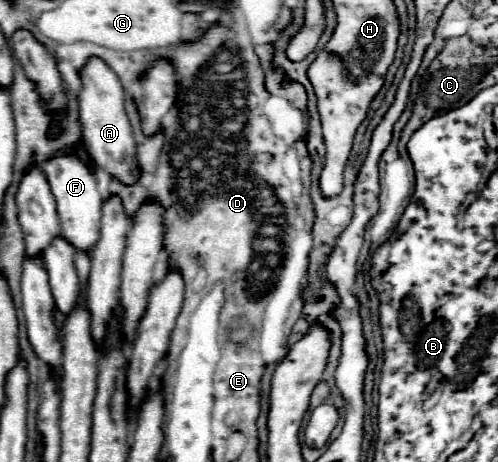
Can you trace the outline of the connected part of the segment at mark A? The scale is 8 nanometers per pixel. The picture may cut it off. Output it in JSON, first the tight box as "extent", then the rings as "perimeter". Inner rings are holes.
{"extent":[78,58,140,184],"perimeter":[[[90,58],[86,68],[82,70],[82,92],[78,100],[84,146],[92,162],[104,168],[112,178],[120,180],[122,184],[134,184],[140,170],[136,164],[136,142],[128,116],[124,112],[124,90],[114,70],[106,66],[100,58]]]}

